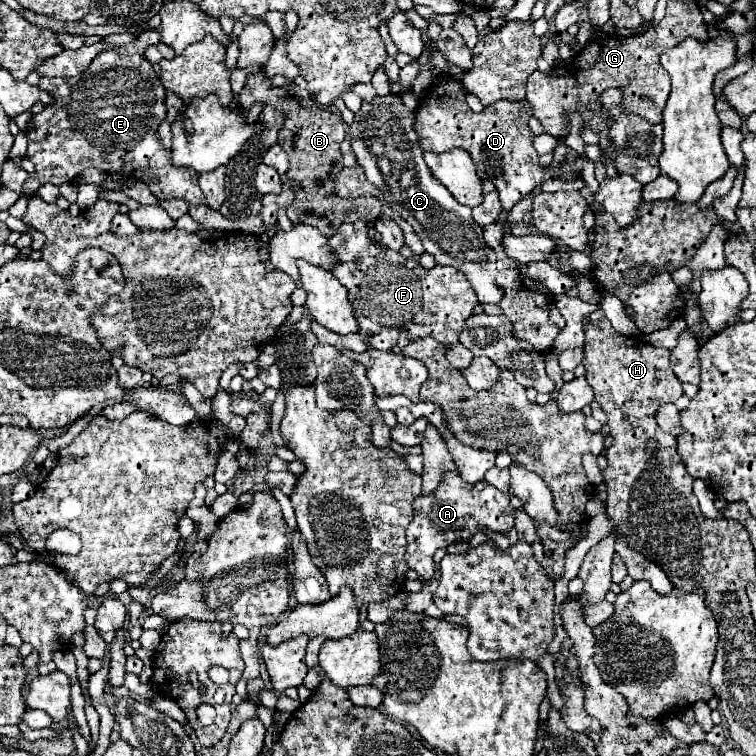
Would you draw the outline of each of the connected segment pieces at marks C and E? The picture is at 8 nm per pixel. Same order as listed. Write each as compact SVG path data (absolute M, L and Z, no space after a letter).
M396 94L376 96L372 102L362 104L350 126L350 136L352 150L366 178L382 190L392 210L400 212L400 216L414 226L426 252L432 254L438 264L462 270L476 290L480 304L500 304L502 294L494 282L496 252L484 242L482 228L474 222L472 210L458 204L448 188L438 182L424 164L424 150L414 130L414 110L404 106L402 98Z
M146 30L138 34L136 44L128 44L98 54L92 60L92 66L88 66L88 70L84 70L84 74L76 78L40 78L38 88L54 94L56 102L52 106L46 106L40 114L32 116L26 128L26 136L28 136L26 156L36 166L36 172L30 174L30 180L26 182L24 188L26 196L36 194L36 190L46 182L60 186L72 182L86 168L98 168L108 174L124 172L126 178L144 182L150 188L150 192L160 200L182 198L188 204L204 204L204 194L200 194L196 170L174 166L171 161L171 151L164 148L158 138L158 126L166 118L166 104L164 104L166 90L158 80L152 64L144 58L146 48L158 42L160 42L160 32Z

